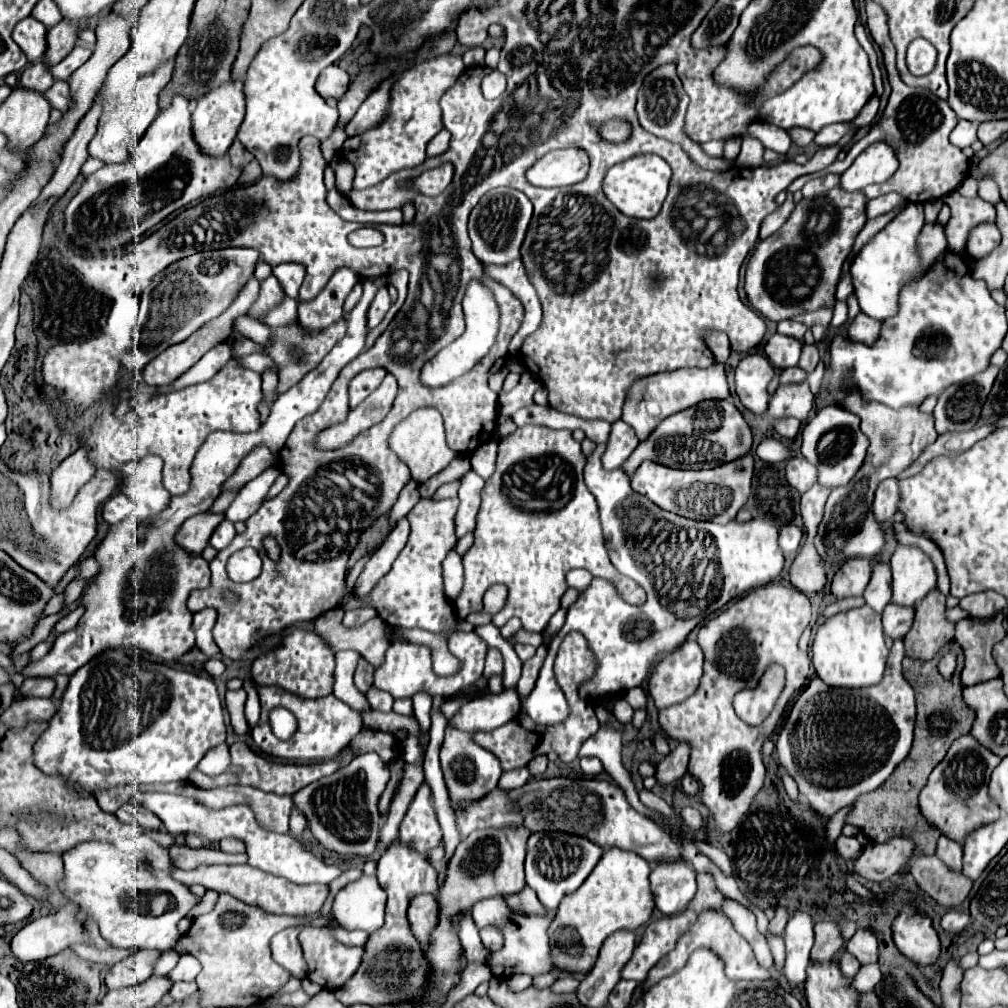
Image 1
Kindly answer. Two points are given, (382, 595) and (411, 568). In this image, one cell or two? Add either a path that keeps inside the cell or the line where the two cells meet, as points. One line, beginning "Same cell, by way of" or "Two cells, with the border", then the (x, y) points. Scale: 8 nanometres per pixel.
Same cell, by way of (384, 599)

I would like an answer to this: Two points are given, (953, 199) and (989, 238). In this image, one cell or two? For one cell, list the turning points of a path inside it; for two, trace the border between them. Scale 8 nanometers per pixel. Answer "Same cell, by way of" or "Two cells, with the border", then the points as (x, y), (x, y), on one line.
Two cells, with the border (966, 251), (968, 235), (971, 233), (971, 230), (975, 229), (975, 226), (980, 226), (985, 222), (995, 223)

